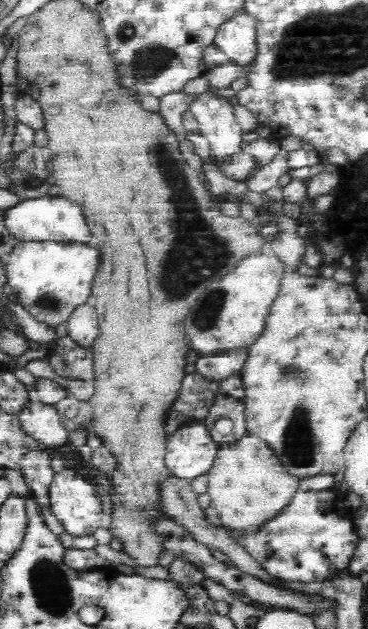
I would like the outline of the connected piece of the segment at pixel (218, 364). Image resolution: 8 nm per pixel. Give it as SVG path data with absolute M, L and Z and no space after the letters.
M240 346L221 352L221 356L217 356L217 354L200 356L195 364L196 369L209 379L221 381L227 375L242 370L249 356L249 348L250 346Z

